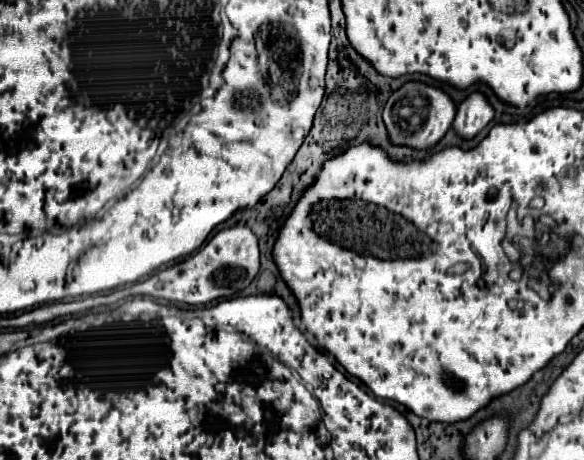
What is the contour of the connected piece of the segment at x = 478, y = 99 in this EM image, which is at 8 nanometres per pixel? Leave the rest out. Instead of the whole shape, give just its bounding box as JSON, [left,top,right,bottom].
[453,92,493,140]

